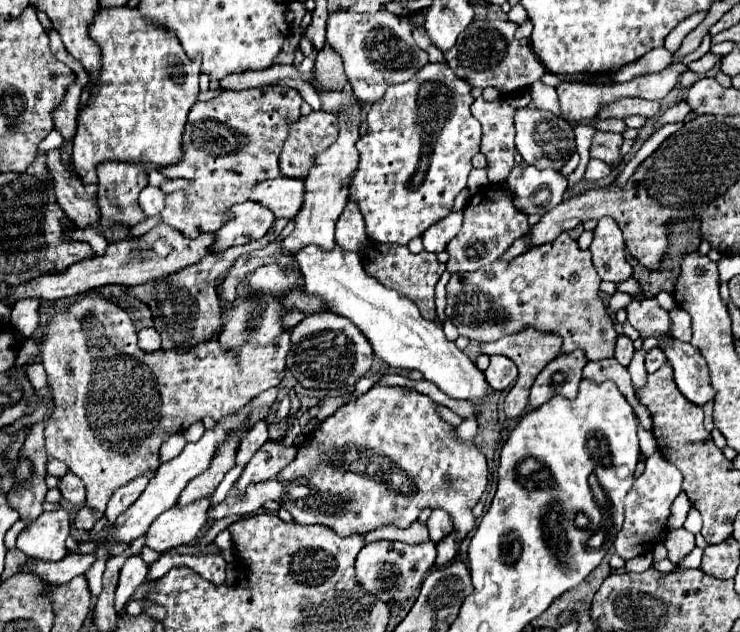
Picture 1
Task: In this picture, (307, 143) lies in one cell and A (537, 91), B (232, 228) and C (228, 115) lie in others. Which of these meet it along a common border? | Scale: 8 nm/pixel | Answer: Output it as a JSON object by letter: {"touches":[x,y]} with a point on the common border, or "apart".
{"A":"apart","B":"apart","C":{"touches":[284,143]}}

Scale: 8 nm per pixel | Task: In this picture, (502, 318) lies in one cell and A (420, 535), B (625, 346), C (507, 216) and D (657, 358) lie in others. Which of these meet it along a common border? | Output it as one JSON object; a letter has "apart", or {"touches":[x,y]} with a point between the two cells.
{"A":"apart","B":{"touches":[614,345]},"C":{"touches":[476,269]},"D":"apart"}

